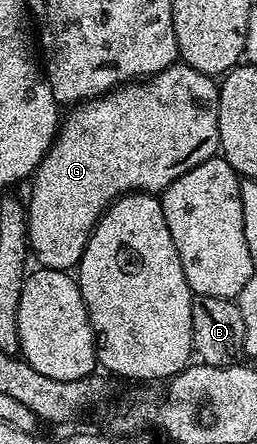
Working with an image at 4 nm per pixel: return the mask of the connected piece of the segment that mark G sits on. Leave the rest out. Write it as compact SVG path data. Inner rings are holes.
M175 63L164 71L160 71L154 77L143 80L141 83L127 83L117 89L111 89L102 97L93 97L90 101L84 101L81 105L73 106L70 113L61 118L60 128L54 144L44 155L44 159L34 170L34 176L29 182L30 201L28 197L28 216L26 218L26 232L28 234L28 249L38 260L37 264L44 269L61 269L70 271L78 264L78 260L84 255L84 247L90 238L90 232L96 227L96 223L102 218L107 207L112 202L123 197L126 193L152 193L161 194L163 189L167 189L180 175L187 173L192 167L204 163L210 157L219 152L218 148L218 85L215 78L204 75L196 71L185 63Z

